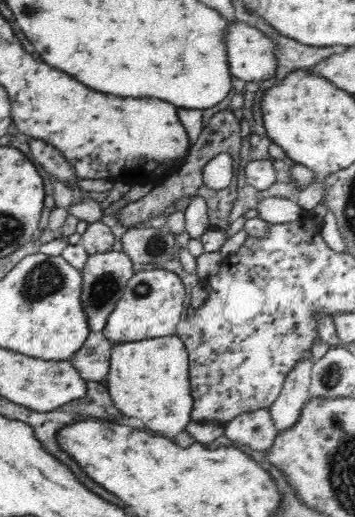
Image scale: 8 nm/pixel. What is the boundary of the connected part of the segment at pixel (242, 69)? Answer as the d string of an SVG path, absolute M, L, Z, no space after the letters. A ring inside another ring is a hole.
M228 21L227 28L230 28L226 39L229 42L231 72L236 78L248 83L276 76L276 40L243 21Z

